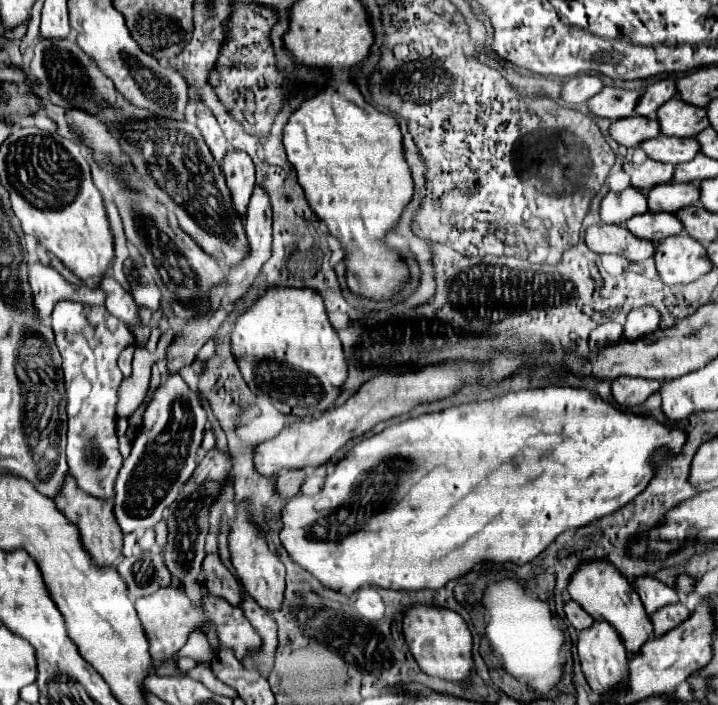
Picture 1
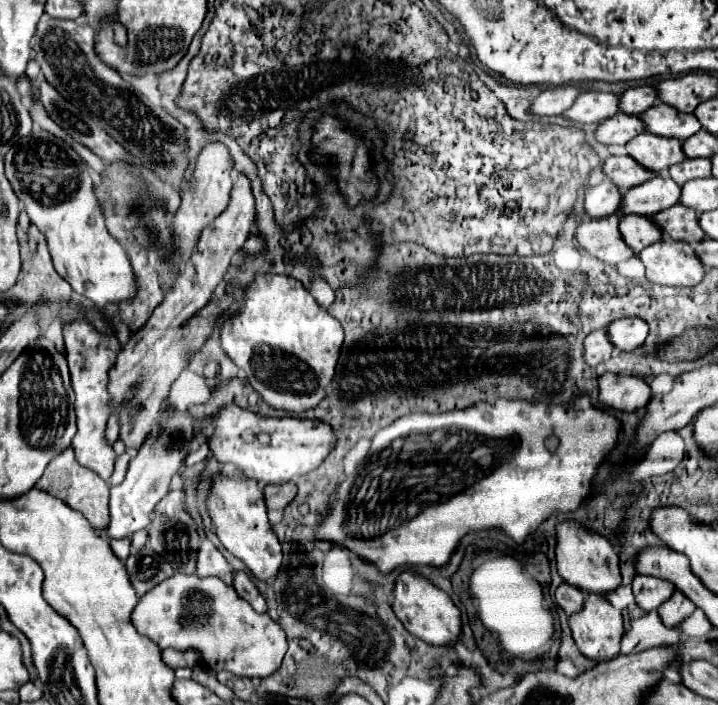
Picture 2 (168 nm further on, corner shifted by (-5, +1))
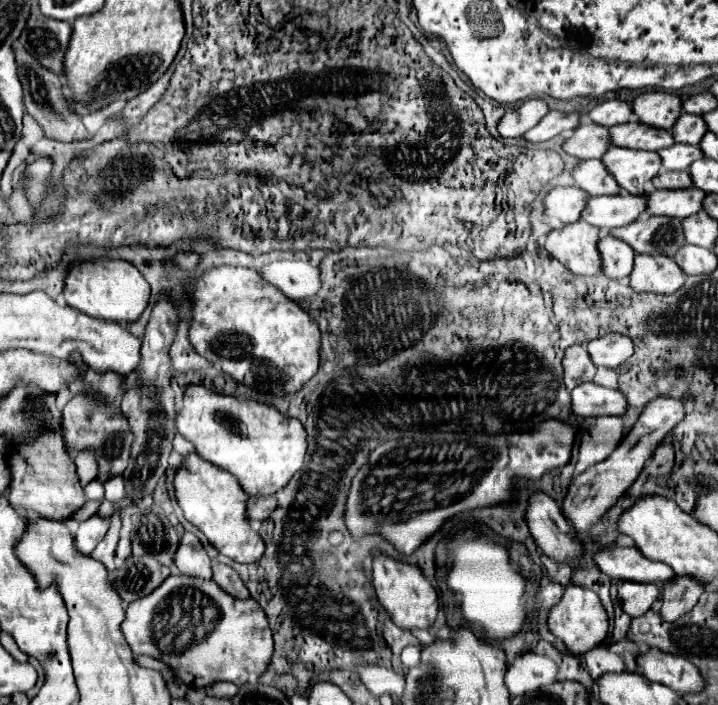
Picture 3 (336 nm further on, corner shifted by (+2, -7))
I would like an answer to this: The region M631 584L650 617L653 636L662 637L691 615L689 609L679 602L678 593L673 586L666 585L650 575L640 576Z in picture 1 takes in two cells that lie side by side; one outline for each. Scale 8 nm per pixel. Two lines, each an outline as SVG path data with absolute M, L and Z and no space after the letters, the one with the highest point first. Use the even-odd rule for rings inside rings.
M650 575L640 576L631 584L634 592L640 596L642 606L648 615L652 615L665 605L679 603L678 593L673 586L666 585Z
M673 603L665 605L662 609L649 615L653 625L653 636L662 637L664 633L681 625L685 619L691 615L691 612L682 603Z

